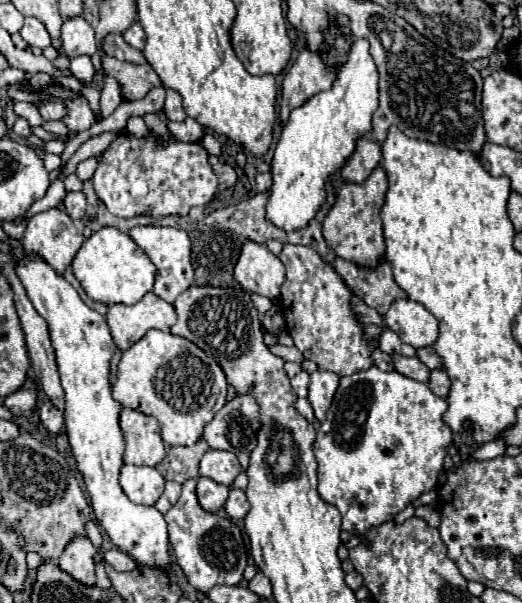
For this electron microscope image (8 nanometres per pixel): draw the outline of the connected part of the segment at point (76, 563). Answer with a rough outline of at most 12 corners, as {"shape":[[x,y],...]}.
{"shape":[[76,537],[60,555],[58,567],[86,587],[96,585],[96,549]]}

